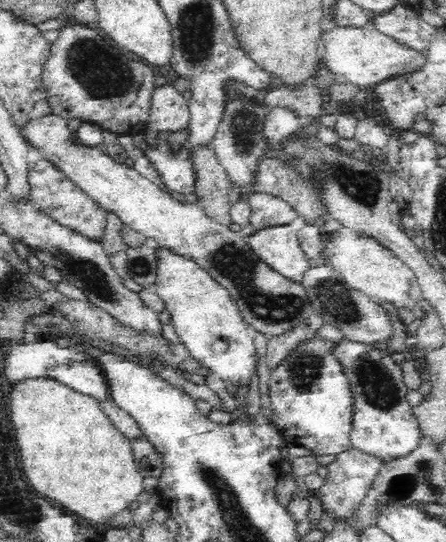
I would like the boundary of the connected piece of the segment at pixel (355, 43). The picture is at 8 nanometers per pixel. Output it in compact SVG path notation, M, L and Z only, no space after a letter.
M332 23L325 27L322 40L325 41L325 53L321 64L335 73L339 79L357 85L365 91L390 79L412 74L420 70L426 62L421 52L384 35L372 23L363 27L341 27Z

